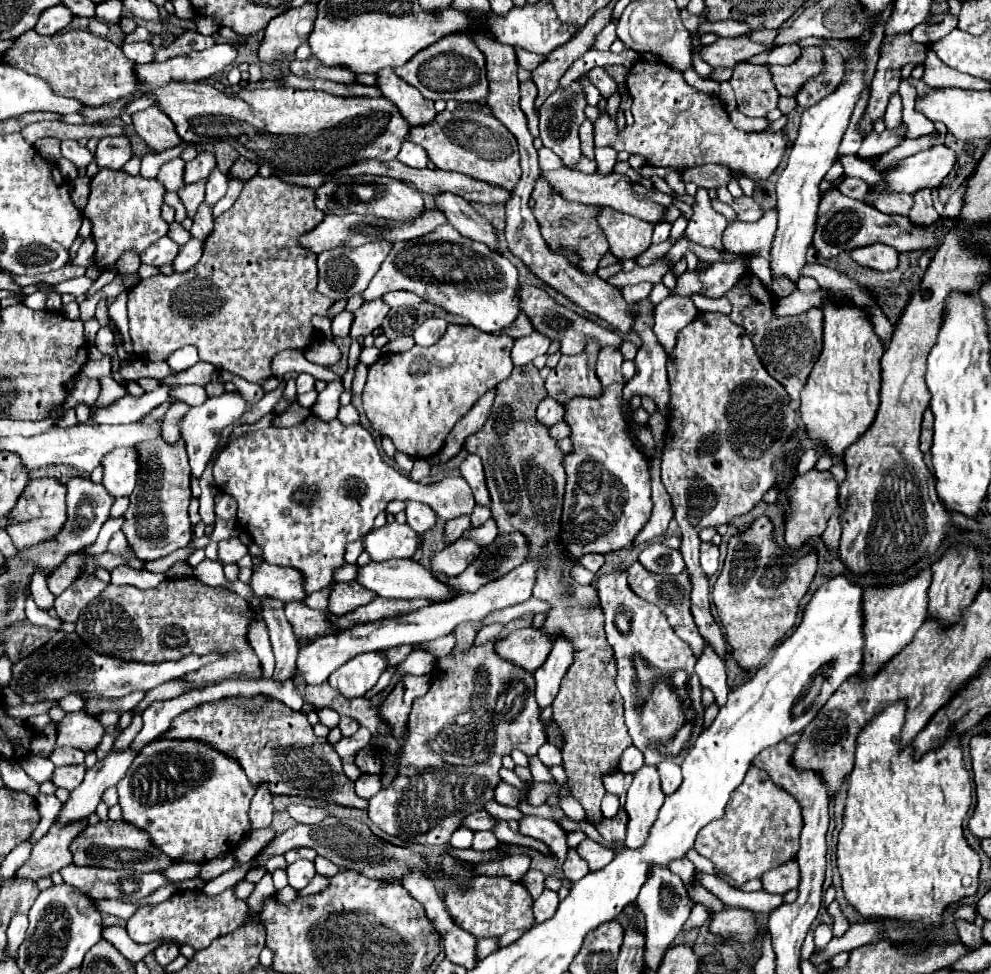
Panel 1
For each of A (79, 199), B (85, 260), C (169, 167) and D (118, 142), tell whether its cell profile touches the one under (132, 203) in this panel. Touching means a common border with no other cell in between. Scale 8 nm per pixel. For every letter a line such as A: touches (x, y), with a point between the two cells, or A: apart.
A: touches (88, 197)
B: touches (95, 248)
C: touches (161, 183)
D: touches (111, 168)

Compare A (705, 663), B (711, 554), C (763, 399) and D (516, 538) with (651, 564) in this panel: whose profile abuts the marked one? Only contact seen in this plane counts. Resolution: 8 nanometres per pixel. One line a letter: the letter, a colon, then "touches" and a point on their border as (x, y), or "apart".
A: apart
B: apart
C: touches (683, 558)
D: apart

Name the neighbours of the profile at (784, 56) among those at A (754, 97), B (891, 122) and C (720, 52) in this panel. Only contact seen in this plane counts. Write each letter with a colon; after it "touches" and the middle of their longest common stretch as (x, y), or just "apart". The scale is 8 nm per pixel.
A: touches (755, 65)
B: apart
C: touches (758, 54)

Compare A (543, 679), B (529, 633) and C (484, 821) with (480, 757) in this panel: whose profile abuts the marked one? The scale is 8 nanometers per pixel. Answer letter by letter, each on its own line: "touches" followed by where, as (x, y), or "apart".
A: touches (534, 692)
B: touches (509, 659)
C: touches (469, 814)

